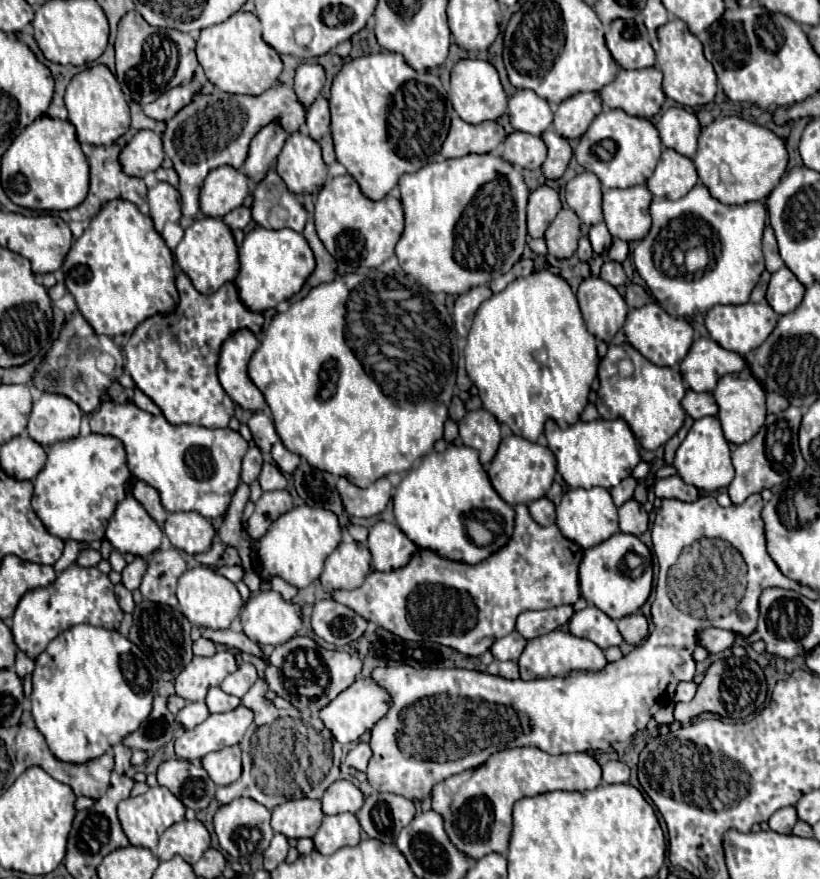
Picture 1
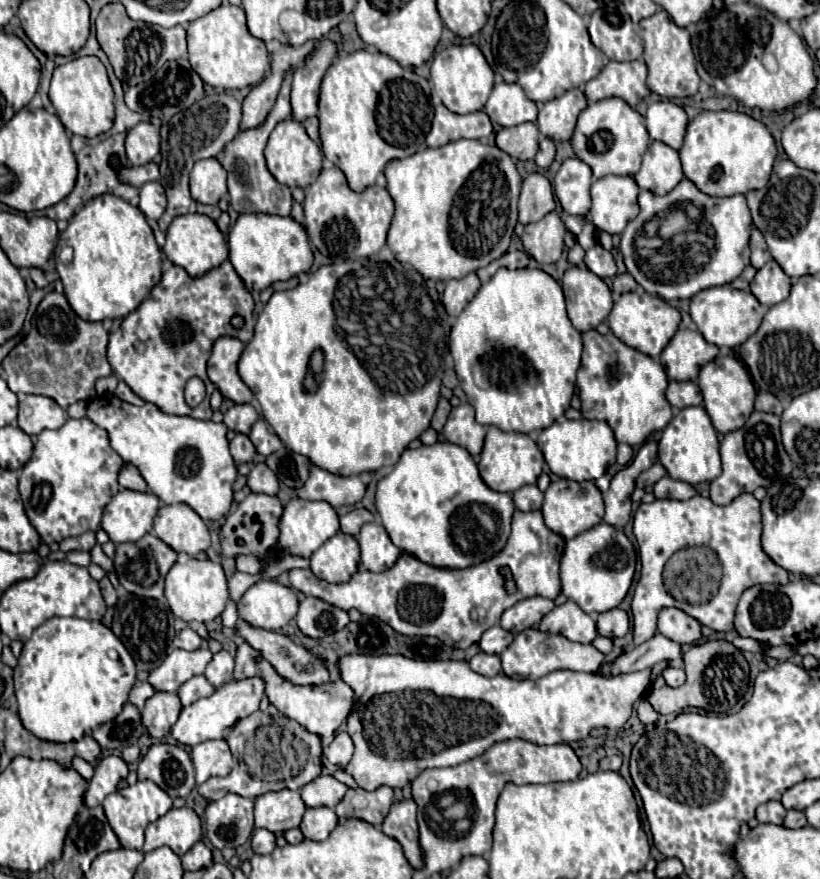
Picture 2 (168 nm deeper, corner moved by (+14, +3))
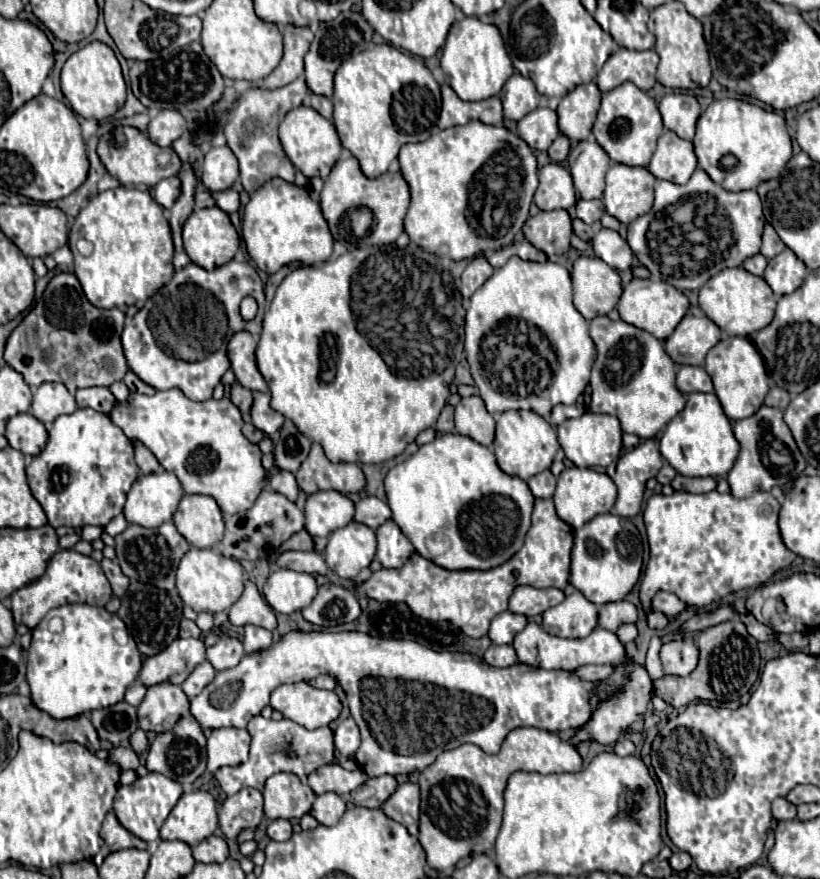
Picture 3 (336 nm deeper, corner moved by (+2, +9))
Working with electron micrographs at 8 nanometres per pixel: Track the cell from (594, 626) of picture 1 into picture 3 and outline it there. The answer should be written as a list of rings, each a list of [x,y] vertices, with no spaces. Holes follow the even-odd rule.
[[[575,590],[561,604],[543,612],[541,626],[553,636],[585,638],[597,628],[597,606]]]

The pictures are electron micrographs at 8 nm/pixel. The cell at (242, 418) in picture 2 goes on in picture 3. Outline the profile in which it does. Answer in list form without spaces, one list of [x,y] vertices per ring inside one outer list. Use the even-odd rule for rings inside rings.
[[[233,382],[233,384],[231,384],[231,402],[241,410],[243,418],[249,420],[249,406],[251,406],[251,402],[253,402],[251,390],[243,388],[239,382]]]

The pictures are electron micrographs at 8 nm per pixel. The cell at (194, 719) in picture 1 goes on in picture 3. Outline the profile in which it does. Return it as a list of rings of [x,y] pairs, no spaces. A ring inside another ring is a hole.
[[[169,682],[149,686],[145,698],[141,700],[137,708],[137,718],[139,718],[139,728],[145,732],[165,732],[171,730],[181,718],[181,714],[189,712],[189,700],[185,692]]]

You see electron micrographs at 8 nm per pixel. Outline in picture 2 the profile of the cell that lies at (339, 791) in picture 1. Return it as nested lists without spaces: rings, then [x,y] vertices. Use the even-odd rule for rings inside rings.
[[[321,774],[317,780],[309,782],[305,788],[301,788],[301,798],[309,808],[317,808],[317,806],[335,808],[343,800],[345,792],[347,792],[345,784],[341,784],[333,776]]]

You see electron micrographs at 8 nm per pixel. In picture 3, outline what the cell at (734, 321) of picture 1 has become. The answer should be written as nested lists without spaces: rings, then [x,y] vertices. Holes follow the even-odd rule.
[[[725,268],[713,278],[709,278],[699,290],[699,306],[721,330],[729,336],[749,336],[761,328],[765,328],[773,320],[773,310],[777,304],[777,296],[769,288],[769,284],[745,268]]]

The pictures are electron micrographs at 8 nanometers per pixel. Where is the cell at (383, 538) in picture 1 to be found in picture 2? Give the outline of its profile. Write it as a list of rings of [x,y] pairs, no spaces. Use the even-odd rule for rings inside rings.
[[[377,522],[363,524],[357,542],[361,548],[361,564],[371,572],[383,572],[391,568],[401,556],[401,550],[391,542],[385,528]]]

